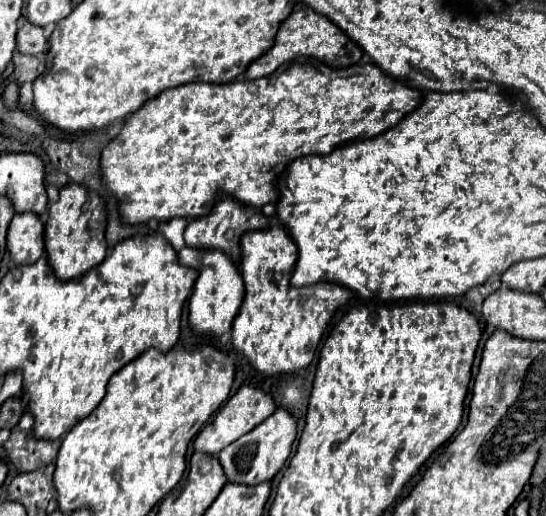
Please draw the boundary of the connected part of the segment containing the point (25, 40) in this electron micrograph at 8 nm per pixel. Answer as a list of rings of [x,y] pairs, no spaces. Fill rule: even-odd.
[[[25,22],[19,28],[17,50],[21,54],[39,54],[39,52],[47,52],[47,48],[49,48],[49,40],[47,40],[43,28],[39,28],[31,22]]]

